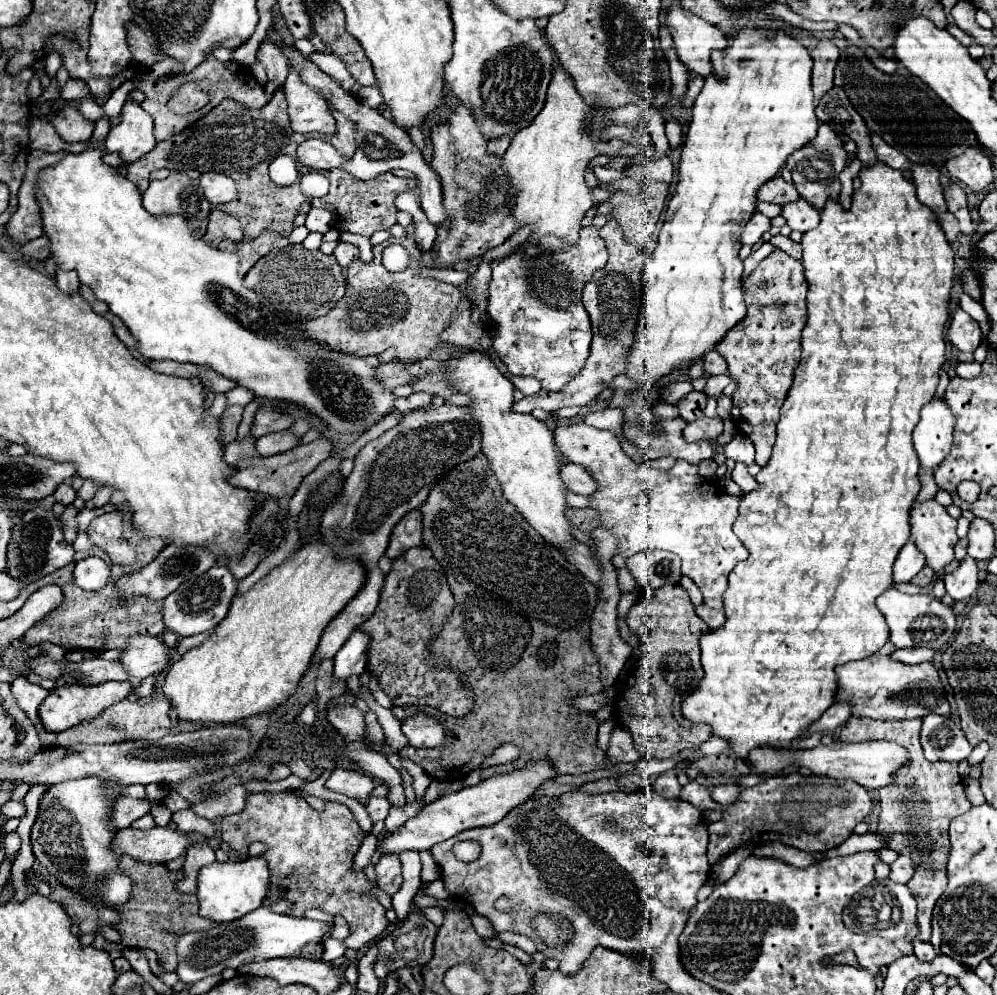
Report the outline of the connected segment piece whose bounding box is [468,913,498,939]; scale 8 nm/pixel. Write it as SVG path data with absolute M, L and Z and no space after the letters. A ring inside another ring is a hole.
M477 913L469 914L471 919L472 925L475 931L484 939L492 939L498 937L498 933L494 930L491 926L489 921L486 918L479 918L482 917Z

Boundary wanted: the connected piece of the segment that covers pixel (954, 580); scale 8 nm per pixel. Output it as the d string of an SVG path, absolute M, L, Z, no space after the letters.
M966 557L954 573L946 573L944 583L946 583L948 595L954 601L962 601L962 599L972 597L978 589L978 583L980 583L980 573L978 573L976 561L972 557Z

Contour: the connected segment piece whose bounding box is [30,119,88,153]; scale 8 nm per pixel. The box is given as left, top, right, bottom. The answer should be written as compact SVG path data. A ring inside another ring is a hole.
M32 119L32 127L30 127L30 143L32 143L32 149L42 149L42 151L50 151L50 153L56 153L60 149L68 149L70 153L82 153L88 143L64 143L56 129L52 127L50 121L46 119Z

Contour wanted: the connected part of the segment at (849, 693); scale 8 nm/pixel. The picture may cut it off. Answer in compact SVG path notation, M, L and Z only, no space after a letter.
M874 653L872 657L836 667L836 679L836 703L848 703L852 707L852 713L860 717L888 721L926 717L926 711L936 711L944 717L950 715L950 705L946 701L946 693L938 679L934 663L904 665L886 655Z

